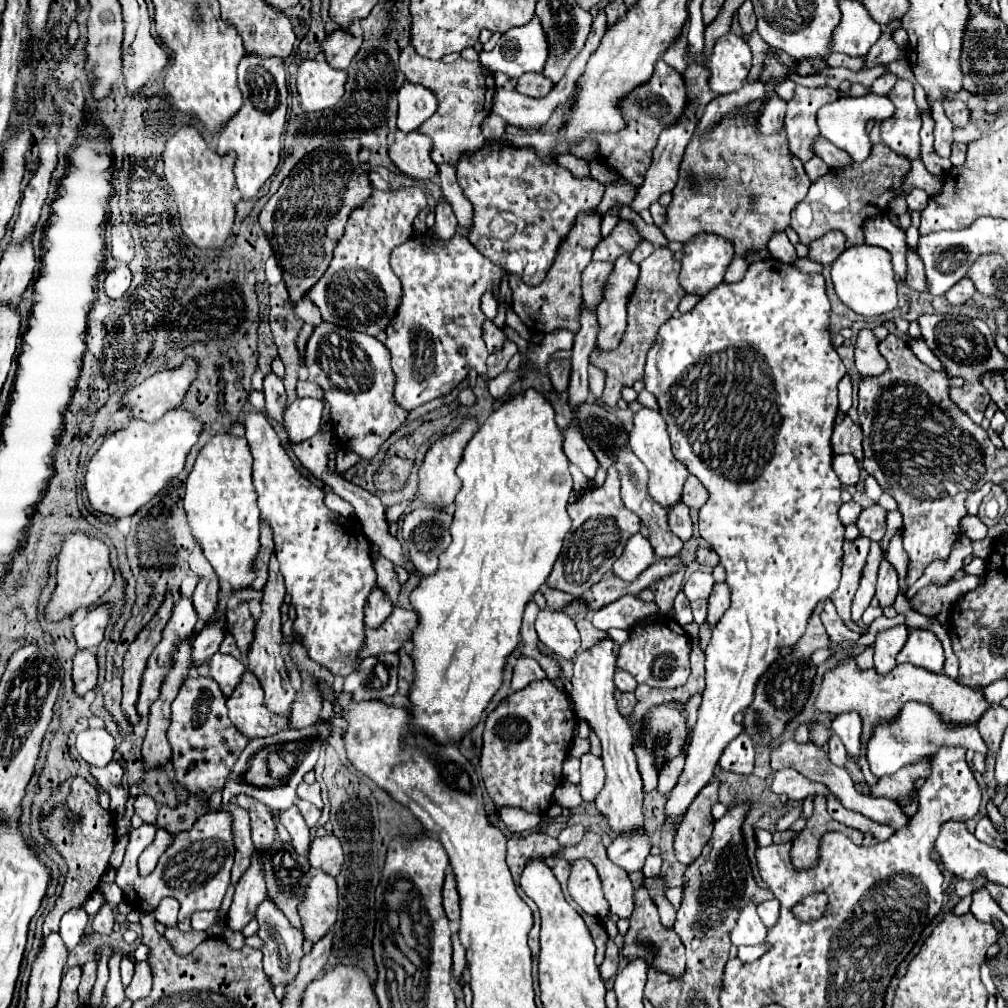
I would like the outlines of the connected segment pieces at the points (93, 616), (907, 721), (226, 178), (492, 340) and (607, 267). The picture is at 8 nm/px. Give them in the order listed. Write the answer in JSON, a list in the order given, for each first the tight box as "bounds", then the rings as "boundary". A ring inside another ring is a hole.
[{"bounds":[74,602,114,650],"boundary":[[[112,602],[98,604],[92,610],[88,610],[86,618],[80,624],[74,626],[74,638],[76,638],[78,650],[82,648],[96,650],[96,646],[104,640],[104,632],[112,616],[112,608],[114,608]]]},{"bounds":[864,702,990,778],"boundary":[[[906,702],[896,714],[896,718],[884,724],[878,722],[866,744],[864,756],[870,764],[870,772],[876,778],[882,778],[882,776],[898,772],[902,766],[932,758],[942,746],[962,746],[962,748],[974,750],[976,754],[982,754],[984,758],[990,756],[988,746],[976,728],[976,722],[970,722],[970,724],[946,722],[930,704],[920,704],[920,702]]]},{"bounds":[162,126,236,248],"boundary":[[[186,126],[178,130],[166,144],[162,154],[164,160],[164,176],[166,182],[174,190],[174,200],[178,206],[180,226],[184,234],[196,248],[222,248],[232,232],[234,226],[234,162],[236,154],[230,152],[228,156],[218,156],[214,150],[208,148],[202,134]]]},{"bounds":[484,320,506,352],"boundary":[[[486,320],[486,324],[484,324],[484,342],[488,346],[488,352],[496,352],[506,342],[506,334],[492,320]]]},{"bounds":[582,262,612,308],"boundary":[[[590,262],[582,272],[582,294],[588,308],[596,308],[596,304],[600,302],[604,276],[608,276],[608,272],[612,272],[610,262]]]}]

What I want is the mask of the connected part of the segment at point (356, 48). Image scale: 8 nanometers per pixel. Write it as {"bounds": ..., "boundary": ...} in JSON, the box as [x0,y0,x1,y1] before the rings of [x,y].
{"bounds":[322,30,364,70],"boundary":[[[336,30],[322,44],[326,62],[336,70],[346,70],[350,66],[350,62],[354,60],[354,56],[360,52],[362,42],[364,40],[360,36],[352,36],[344,30]]]}

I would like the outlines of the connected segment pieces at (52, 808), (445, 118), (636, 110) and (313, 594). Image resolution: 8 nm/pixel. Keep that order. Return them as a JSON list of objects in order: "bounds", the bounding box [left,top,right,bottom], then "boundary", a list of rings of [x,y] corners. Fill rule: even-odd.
[{"bounds":[42,776,116,936],"boundary":[[[80,776],[66,780],[58,788],[58,792],[48,798],[48,802],[42,808],[42,830],[68,864],[64,890],[58,896],[54,910],[50,910],[44,920],[44,936],[48,936],[50,932],[58,932],[62,914],[66,914],[72,908],[80,908],[90,896],[90,892],[98,888],[100,876],[108,868],[108,860],[116,840],[116,830],[112,814],[98,804],[98,790]]]},{"bounds":[400,46,494,166],"boundary":[[[412,46],[404,48],[400,54],[400,70],[406,74],[410,82],[422,84],[426,88],[434,88],[440,108],[432,118],[428,118],[418,132],[424,136],[430,136],[434,140],[432,160],[436,164],[452,164],[456,166],[464,156],[472,156],[484,148],[484,136],[480,130],[482,120],[492,112],[492,100],[494,100],[494,74],[484,68],[480,62],[466,62],[458,58],[452,64],[446,64],[442,60],[434,62],[428,58],[422,58],[416,54]]]},{"bounds":[598,60,688,186],"boundary":[[[660,60],[652,80],[644,84],[644,88],[640,88],[640,92],[636,92],[632,98],[628,96],[628,100],[624,100],[624,120],[628,120],[628,128],[624,128],[624,132],[616,132],[616,136],[598,136],[602,160],[628,182],[640,186],[644,182],[644,172],[652,162],[652,148],[656,146],[660,132],[682,118],[688,104],[686,98],[684,78],[664,60]]]},{"bounds":[244,412,376,678],"boundary":[[[250,412],[250,414],[246,414],[246,418],[244,418],[244,428],[246,428],[246,440],[248,440],[248,444],[250,444],[250,452],[252,452],[252,456],[254,456],[254,488],[256,488],[256,492],[258,492],[260,518],[266,520],[266,522],[270,524],[270,528],[272,528],[272,534],[274,534],[274,554],[276,554],[276,560],[278,560],[278,564],[280,564],[280,572],[282,572],[282,576],[284,576],[286,592],[288,592],[290,598],[292,598],[290,604],[292,604],[294,610],[296,610],[296,618],[294,618],[294,622],[292,622],[292,634],[294,634],[296,638],[300,638],[302,646],[308,650],[308,656],[310,656],[314,662],[318,662],[320,666],[324,666],[326,670],[330,670],[334,676],[342,676],[342,678],[344,678],[344,676],[356,672],[356,670],[360,668],[360,664],[362,664],[360,652],[362,652],[362,648],[364,648],[364,638],[366,638],[366,634],[364,634],[364,606],[368,604],[368,598],[370,598],[372,590],[376,588],[376,572],[374,572],[374,566],[372,566],[372,546],[368,544],[364,532],[360,532],[360,524],[358,524],[356,518],[342,518],[342,516],[338,516],[338,514],[334,514],[332,510],[326,508],[322,488],[318,488],[312,480],[308,480],[306,476],[302,476],[302,474],[296,470],[296,466],[292,464],[290,456],[286,454],[280,438],[276,436],[274,428],[268,424],[266,416],[262,416],[260,412]]]}]

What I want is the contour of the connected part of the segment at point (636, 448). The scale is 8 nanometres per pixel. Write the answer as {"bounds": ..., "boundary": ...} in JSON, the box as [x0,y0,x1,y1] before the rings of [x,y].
{"bounds":[630,408,688,512],"boundary":[[[642,408],[640,412],[634,414],[634,428],[630,432],[630,448],[632,452],[644,462],[644,466],[648,468],[650,480],[648,480],[648,494],[668,512],[672,510],[676,504],[682,502],[682,486],[688,478],[688,468],[678,462],[670,450],[670,438],[666,432],[666,424],[664,418],[650,408]]]}

